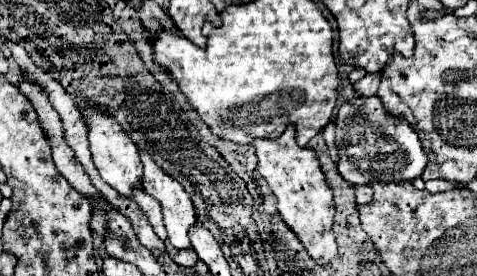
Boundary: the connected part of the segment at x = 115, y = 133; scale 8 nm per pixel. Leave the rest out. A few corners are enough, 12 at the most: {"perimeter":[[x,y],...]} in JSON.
{"perimeter":[[88,106],[92,160],[106,184],[132,198],[142,188],[136,144]]}

